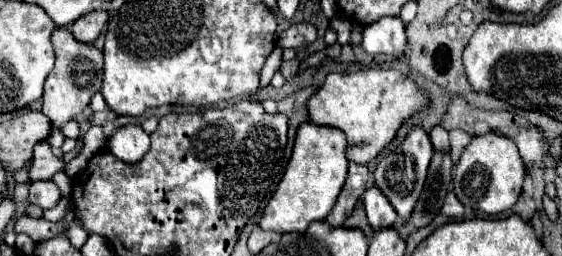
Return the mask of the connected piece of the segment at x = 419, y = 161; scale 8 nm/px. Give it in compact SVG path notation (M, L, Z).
M412 126L408 136L396 148L396 152L398 154L384 154L384 158L378 162L378 166L374 170L374 178L376 178L376 186L390 200L390 204L394 206L398 216L408 220L412 216L412 210L414 210L414 206L420 198L420 192L424 188L426 172L428 172L430 158L434 154L434 150L432 150L432 142L430 142L430 136L426 134L426 130L422 126Z

